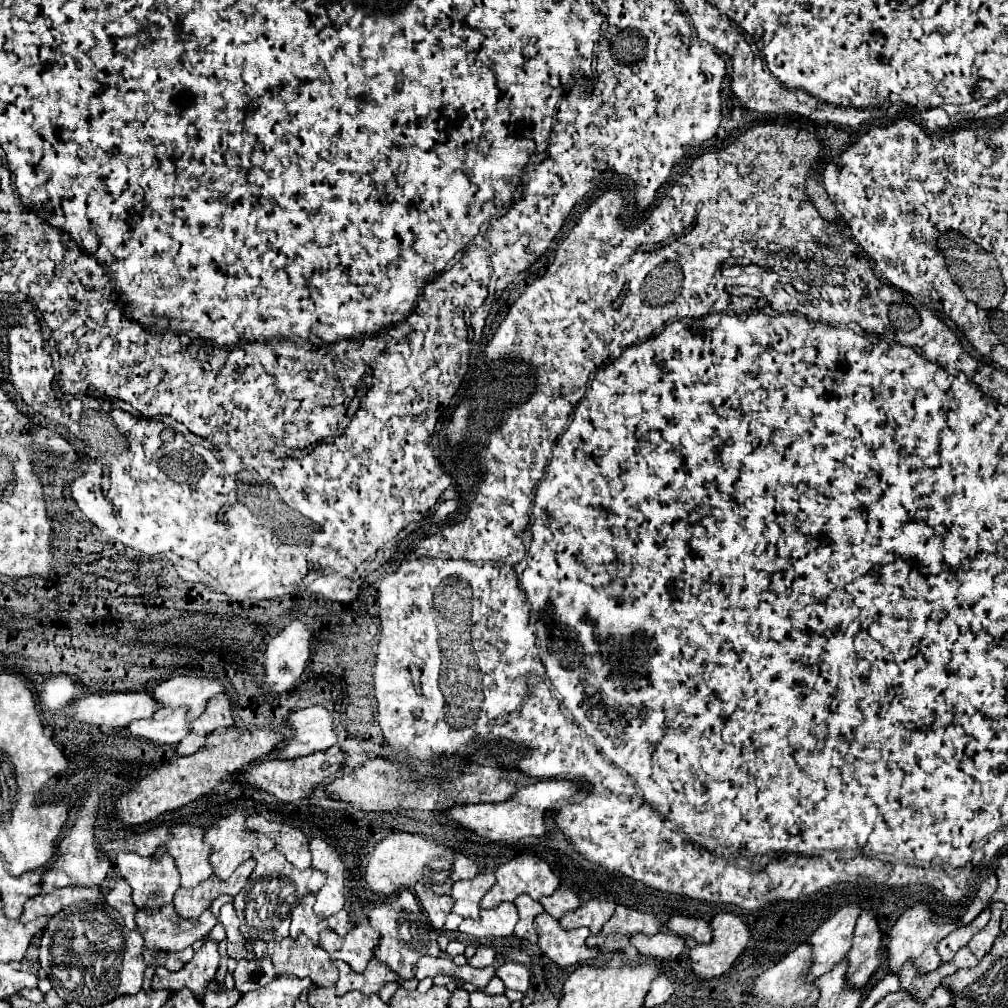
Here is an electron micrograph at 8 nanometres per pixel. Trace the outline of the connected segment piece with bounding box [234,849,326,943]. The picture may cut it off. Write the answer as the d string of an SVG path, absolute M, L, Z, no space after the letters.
M268 851L252 855L256 859L256 867L246 883L246 887L236 895L234 899L234 909L240 919L240 931L248 943L254 941L268 941L268 935L262 937L264 933L270 933L270 939L284 939L288 937L288 927L290 927L290 915L292 909L306 897L306 895L316 895L320 887L326 881L326 875L322 871L306 869L298 871L294 869L278 851Z

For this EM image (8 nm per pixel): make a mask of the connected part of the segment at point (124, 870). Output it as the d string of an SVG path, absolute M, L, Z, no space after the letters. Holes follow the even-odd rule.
M118 853L116 865L122 877L130 883L132 901L138 909L154 913L162 905L172 903L174 891L180 887L180 875L170 855L154 859L136 853ZM152 895L156 895L156 899L150 899Z

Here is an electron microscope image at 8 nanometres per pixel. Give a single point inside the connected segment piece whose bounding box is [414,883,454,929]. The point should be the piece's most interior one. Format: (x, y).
(436, 908)

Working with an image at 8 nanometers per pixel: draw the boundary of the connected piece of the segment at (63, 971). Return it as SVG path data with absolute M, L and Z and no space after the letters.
M80 903L50 917L48 929L42 933L40 965L68 1005L106 1005L116 997L140 991L146 971L142 943L142 935L126 929L122 915L108 903Z

